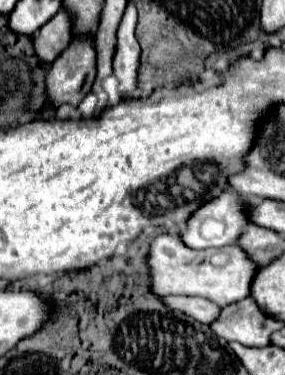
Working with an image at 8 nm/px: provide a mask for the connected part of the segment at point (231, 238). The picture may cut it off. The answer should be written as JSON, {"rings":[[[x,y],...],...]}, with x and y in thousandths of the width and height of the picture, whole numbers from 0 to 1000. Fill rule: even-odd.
{"rings":[[[782,512],[768,528],[733,533],[726,544],[712,544],[656,592],[656,613],[635,619],[635,640],[663,656],[663,661],[775,661],[796,651],[825,651],[839,640],[839,629],[853,624],[860,597],[874,592],[860,555],[881,539],[846,528],[839,517],[804,517]]]}

